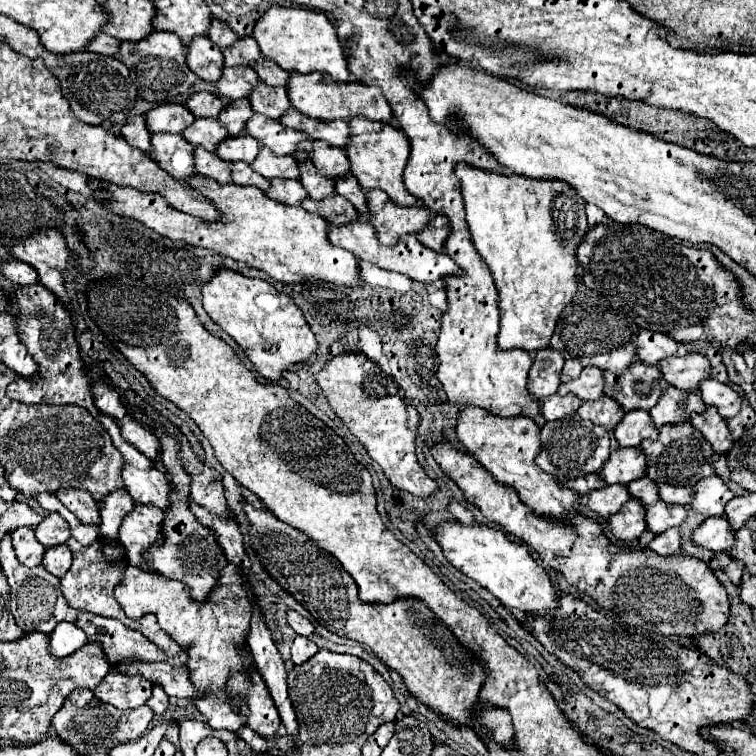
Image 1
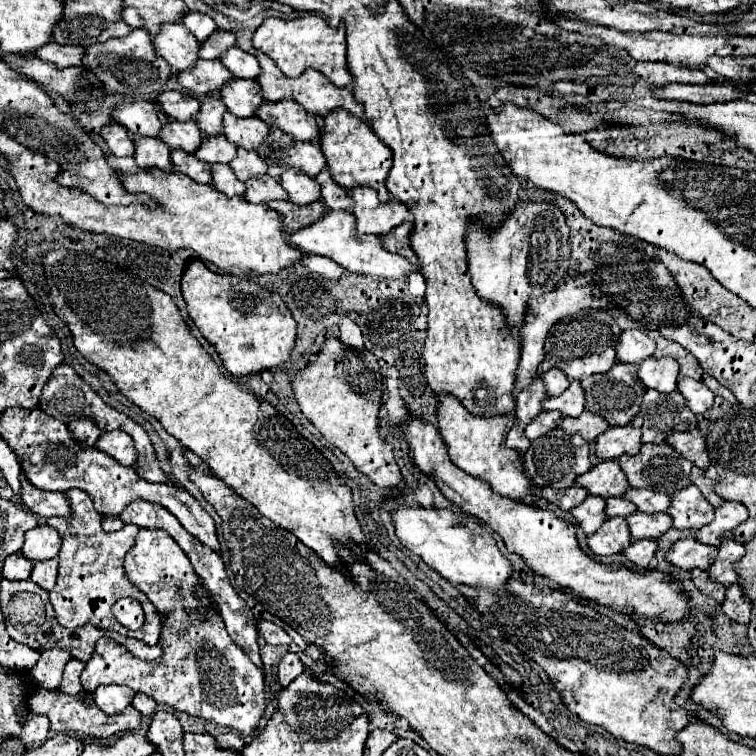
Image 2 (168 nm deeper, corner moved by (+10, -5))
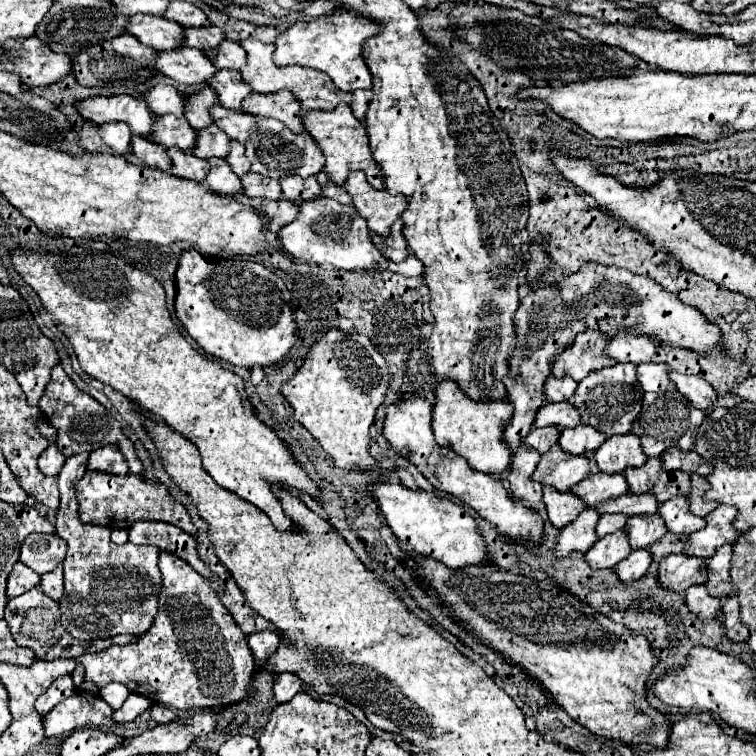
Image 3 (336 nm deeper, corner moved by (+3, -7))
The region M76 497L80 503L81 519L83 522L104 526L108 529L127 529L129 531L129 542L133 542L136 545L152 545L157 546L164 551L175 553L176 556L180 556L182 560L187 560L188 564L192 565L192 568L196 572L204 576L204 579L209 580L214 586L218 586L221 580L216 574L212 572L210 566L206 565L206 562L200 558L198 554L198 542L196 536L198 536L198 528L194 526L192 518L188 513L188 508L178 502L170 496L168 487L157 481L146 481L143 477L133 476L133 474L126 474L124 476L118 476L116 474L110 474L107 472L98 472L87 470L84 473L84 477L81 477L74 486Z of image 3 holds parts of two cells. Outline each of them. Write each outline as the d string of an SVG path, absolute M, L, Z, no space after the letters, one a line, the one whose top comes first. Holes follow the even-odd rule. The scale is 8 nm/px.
M87 470L74 486L76 497L80 503L83 522L104 526L108 529L130 529L137 520L157 520L168 522L191 536L198 536L198 528L194 526L188 508L170 496L168 487L157 481L146 481L143 477L126 474L118 476L107 472Z
M137 520L128 531L129 542L157 546L164 551L175 553L182 560L187 560L188 564L212 585L218 586L221 583L218 574L212 572L210 566L200 558L196 538L178 526L157 520Z

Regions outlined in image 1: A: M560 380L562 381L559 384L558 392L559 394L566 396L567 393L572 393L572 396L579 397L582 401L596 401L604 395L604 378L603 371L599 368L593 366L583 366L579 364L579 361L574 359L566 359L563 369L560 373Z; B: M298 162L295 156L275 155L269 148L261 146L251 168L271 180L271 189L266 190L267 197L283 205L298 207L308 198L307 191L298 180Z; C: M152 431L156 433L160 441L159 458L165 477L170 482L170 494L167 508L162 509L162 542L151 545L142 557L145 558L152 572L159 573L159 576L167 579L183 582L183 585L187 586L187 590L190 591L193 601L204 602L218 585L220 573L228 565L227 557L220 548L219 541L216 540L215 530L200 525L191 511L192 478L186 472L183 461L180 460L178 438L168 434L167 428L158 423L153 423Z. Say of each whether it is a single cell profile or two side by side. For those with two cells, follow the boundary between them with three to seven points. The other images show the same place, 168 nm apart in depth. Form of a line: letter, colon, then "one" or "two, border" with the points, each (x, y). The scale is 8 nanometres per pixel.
A: two, border (584, 366), (577, 376), (561, 382)
B: two, border (270, 179), (281, 177), (297, 180)
C: one

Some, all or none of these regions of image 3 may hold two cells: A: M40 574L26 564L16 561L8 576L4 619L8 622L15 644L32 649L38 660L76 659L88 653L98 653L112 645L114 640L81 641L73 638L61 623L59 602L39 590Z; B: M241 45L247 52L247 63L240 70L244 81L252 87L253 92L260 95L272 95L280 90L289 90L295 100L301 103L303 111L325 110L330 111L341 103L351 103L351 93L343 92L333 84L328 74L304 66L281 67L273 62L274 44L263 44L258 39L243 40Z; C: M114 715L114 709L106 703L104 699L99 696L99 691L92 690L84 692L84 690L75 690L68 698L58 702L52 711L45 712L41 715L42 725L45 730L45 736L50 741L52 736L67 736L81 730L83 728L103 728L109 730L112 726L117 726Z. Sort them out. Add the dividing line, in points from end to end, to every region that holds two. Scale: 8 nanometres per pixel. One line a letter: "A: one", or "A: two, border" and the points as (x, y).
A: two, border (38, 587), (31, 587), (8, 599)
B: one
C: one

